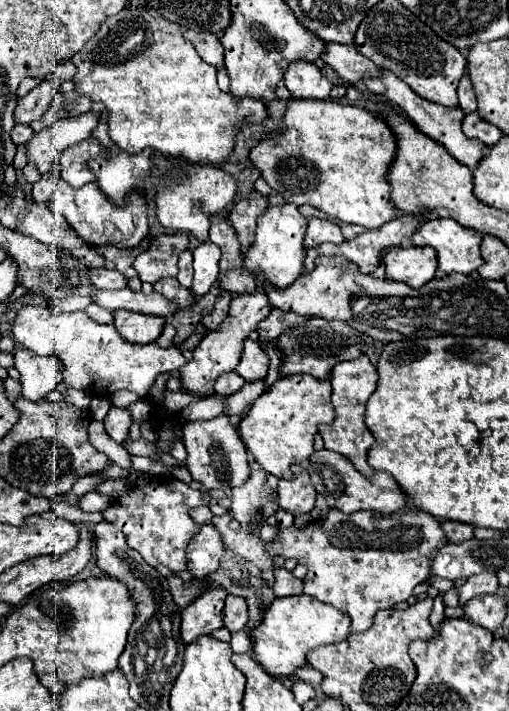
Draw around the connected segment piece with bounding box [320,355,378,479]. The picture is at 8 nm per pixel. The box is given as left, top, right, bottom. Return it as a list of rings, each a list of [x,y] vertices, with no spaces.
[[[360,355],[354,361],[338,363],[334,367],[332,375],[330,375],[332,403],[334,403],[334,409],[336,409],[336,419],[334,419],[332,425],[322,427],[322,431],[320,431],[320,435],[324,439],[324,447],[344,455],[346,459],[350,459],[350,463],[368,479],[372,479],[374,471],[366,463],[366,453],[372,447],[374,437],[370,435],[370,431],[368,431],[368,427],[364,423],[364,409],[366,409],[368,397],[376,391],[376,381],[378,381],[376,367],[370,363],[370,359],[366,355]]]

